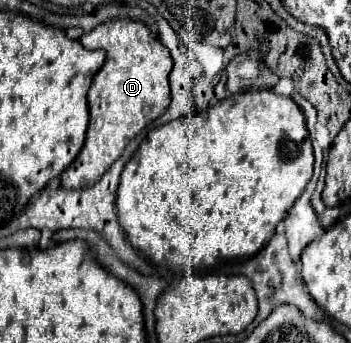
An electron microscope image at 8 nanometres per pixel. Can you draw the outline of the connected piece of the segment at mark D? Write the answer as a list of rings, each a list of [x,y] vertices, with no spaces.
[[[124,18],[110,20],[84,34],[80,42],[86,50],[104,50],[106,60],[88,90],[90,124],[86,142],[78,158],[60,176],[60,186],[66,190],[94,186],[94,182],[98,182],[100,176],[120,158],[126,144],[170,106],[168,74],[172,70],[172,58],[166,46],[152,38],[142,22]]]

